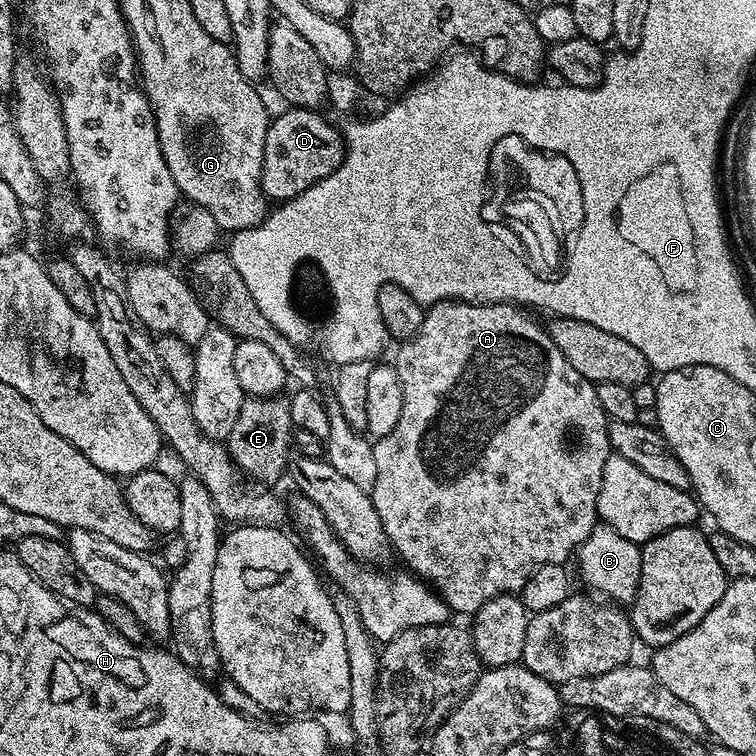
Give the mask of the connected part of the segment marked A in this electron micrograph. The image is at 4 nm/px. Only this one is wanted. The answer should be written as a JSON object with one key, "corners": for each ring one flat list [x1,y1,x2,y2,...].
{"corners":[[440,300,431,305,425,311,418,334,397,347,400,349,396,352,394,367,398,382,402,382,402,415,394,430,372,445,378,474,370,495,378,518,382,518,382,530,386,530,391,551,404,559,403,567,407,571,431,585,453,613,475,614,483,604,490,602,490,598,519,593,538,566,571,561,598,522,596,507,598,490,602,486,602,466,606,466,606,458,613,455,608,437,608,415,602,410,602,402,598,402,596,385,582,378,582,374,566,362,566,354,554,346,547,331,541,325,539,328,527,314,523,307,512,302,467,304,465,300]]}

